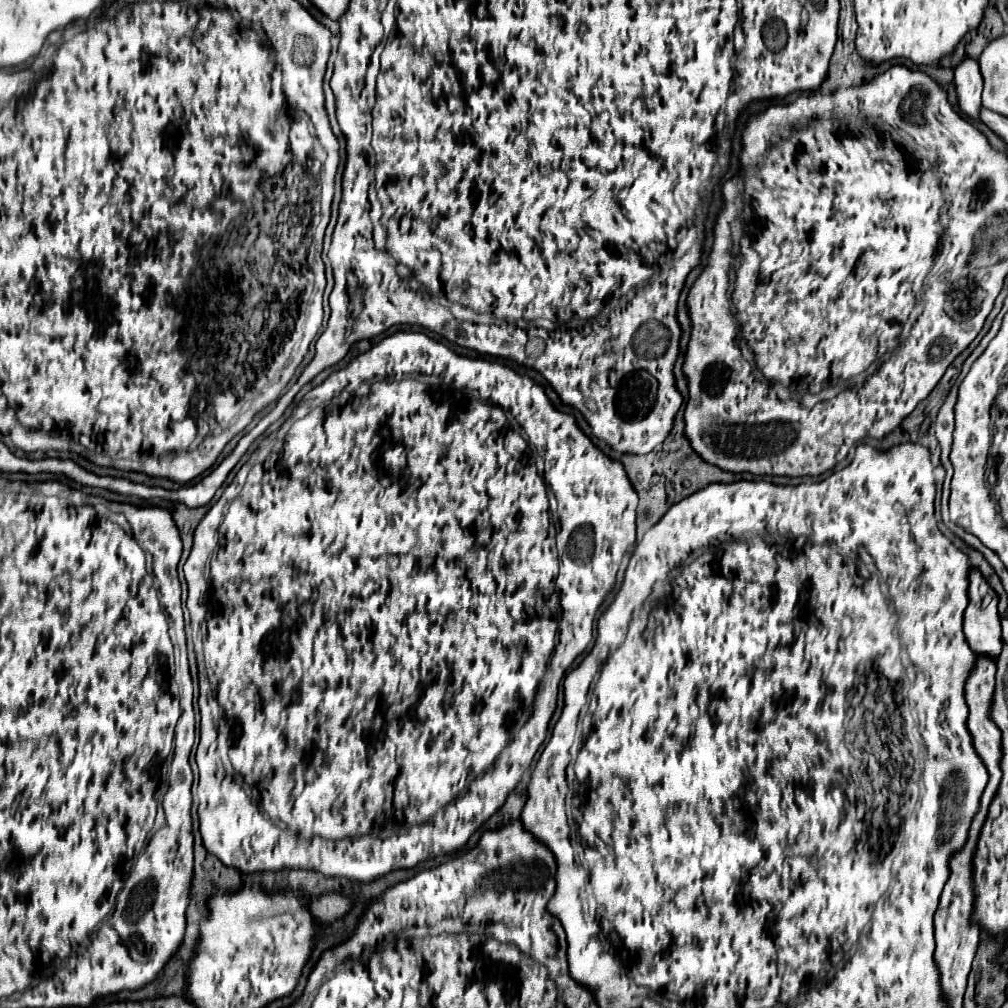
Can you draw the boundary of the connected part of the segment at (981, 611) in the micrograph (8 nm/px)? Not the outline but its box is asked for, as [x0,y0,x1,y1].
[963,570,1003,660]

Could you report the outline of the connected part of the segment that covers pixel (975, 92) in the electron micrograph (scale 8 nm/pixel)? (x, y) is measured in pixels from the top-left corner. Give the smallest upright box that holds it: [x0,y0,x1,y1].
[955,58,983,118]

